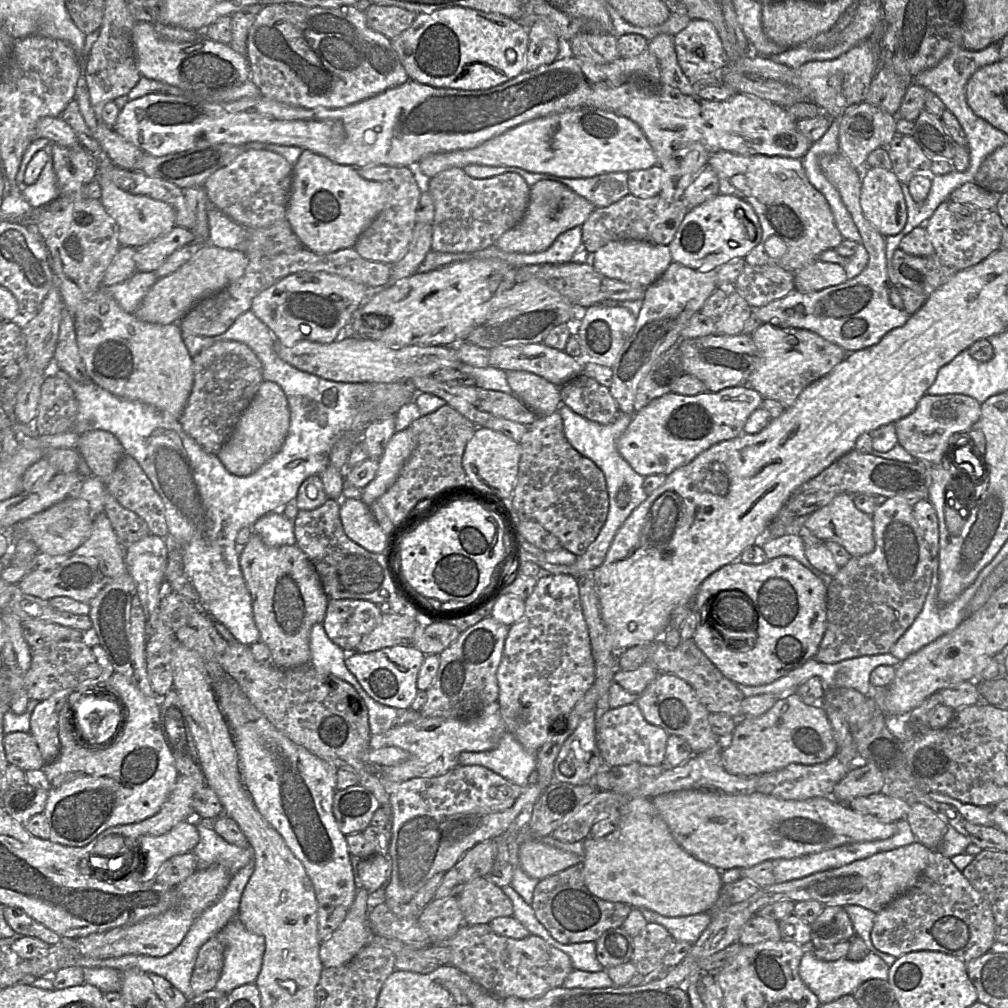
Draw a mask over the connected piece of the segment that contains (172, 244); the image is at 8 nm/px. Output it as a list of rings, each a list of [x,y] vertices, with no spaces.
[[[174,226],[167,234],[136,248],[137,272],[155,271],[175,250],[194,241],[195,236],[190,229]]]

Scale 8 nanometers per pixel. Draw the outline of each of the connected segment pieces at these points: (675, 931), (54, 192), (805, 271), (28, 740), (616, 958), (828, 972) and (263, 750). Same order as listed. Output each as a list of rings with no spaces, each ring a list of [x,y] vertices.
[[[641,909],[641,912],[648,923],[665,927],[676,942],[687,942],[692,946],[712,920],[709,912],[683,917],[666,917],[648,909]]]
[[[49,155],[38,179],[31,185],[21,185],[21,192],[33,209],[42,207],[59,196],[59,188]]]
[[[815,260],[794,273],[795,290],[812,293],[847,280],[844,268],[836,263]]]
[[[12,732],[4,736],[6,758],[24,771],[43,769],[46,761],[30,732]]]
[[[622,927],[604,932],[595,944],[596,958],[604,969],[631,962],[632,937]]]
[[[806,947],[799,964],[801,980],[817,996],[821,1004],[830,1003],[847,994],[852,995],[867,980],[887,980],[888,974],[889,966],[872,952],[860,961],[851,961],[847,957],[836,961],[823,961],[815,957],[811,947]]]
[[[232,678],[231,701],[238,707],[224,711],[238,754],[238,766],[242,782],[254,805],[264,819],[282,836],[294,856],[302,863],[314,887],[317,901],[318,936],[323,942],[343,922],[352,906],[357,887],[355,885],[351,855],[345,835],[341,833],[332,813],[338,767],[325,761],[306,748],[294,743],[251,703]]]

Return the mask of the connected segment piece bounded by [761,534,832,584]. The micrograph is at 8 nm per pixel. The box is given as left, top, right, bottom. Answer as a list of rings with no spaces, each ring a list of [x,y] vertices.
[[[787,534],[776,538],[770,538],[761,545],[766,559],[774,559],[780,556],[789,556],[800,562],[814,575],[822,578],[826,583],[830,583],[832,576],[822,573],[816,569],[806,558],[804,543],[799,534]]]

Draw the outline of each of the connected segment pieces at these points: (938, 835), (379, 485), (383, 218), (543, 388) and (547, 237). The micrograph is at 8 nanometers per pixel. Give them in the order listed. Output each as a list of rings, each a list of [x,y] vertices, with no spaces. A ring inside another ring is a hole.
[[[910,802],[910,809],[905,819],[916,842],[933,850],[936,850],[948,828],[948,824],[939,815],[919,802]]]
[[[410,426],[395,432],[378,460],[374,478],[361,489],[361,501],[370,505],[396,481],[405,461],[416,447],[417,439]]]
[[[367,166],[359,168],[358,172],[366,180],[381,182],[388,191],[388,200],[382,211],[359,236],[353,248],[366,260],[392,265],[405,254],[412,239],[422,185],[416,181],[409,167]]]
[[[527,371],[506,372],[512,393],[538,416],[547,416],[562,405],[559,387]]]
[[[540,180],[530,187],[529,203],[521,221],[503,233],[495,246],[510,253],[532,254],[545,251],[560,234],[581,226],[594,209],[592,203],[565,185],[553,180]]]

